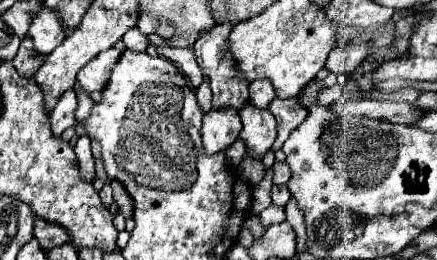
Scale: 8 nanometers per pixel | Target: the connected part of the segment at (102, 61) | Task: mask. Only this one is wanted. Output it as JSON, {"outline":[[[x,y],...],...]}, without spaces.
{"outline":[[[106,49],[102,53],[98,53],[98,57],[94,57],[88,65],[84,65],[78,71],[78,77],[76,77],[82,91],[86,91],[86,93],[102,91],[106,87],[106,83],[108,83],[110,71],[118,63],[120,55],[122,53],[118,49]]]}

